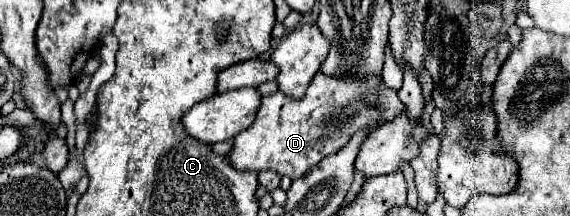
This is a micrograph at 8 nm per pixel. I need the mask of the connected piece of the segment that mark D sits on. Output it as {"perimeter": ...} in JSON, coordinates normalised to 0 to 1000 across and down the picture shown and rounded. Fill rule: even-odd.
{"perimeter":[[[558,333],[526,463],[495,426],[463,444],[446,574],[411,639],[411,685],[400,731],[418,787],[481,787],[516,833],[551,778],[565,731],[600,694],[628,602],[653,611],[670,565],[691,556],[705,509],[712,491],[698,454],[698,417],[677,407],[670,352],[614,361]]]}

